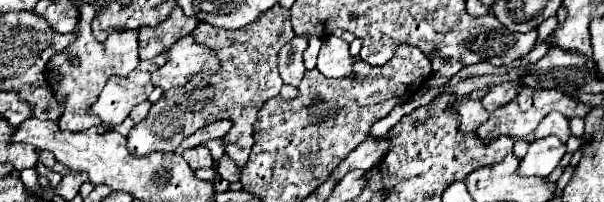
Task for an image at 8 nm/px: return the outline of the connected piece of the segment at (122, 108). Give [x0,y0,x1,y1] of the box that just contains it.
[90,52,168,127]

